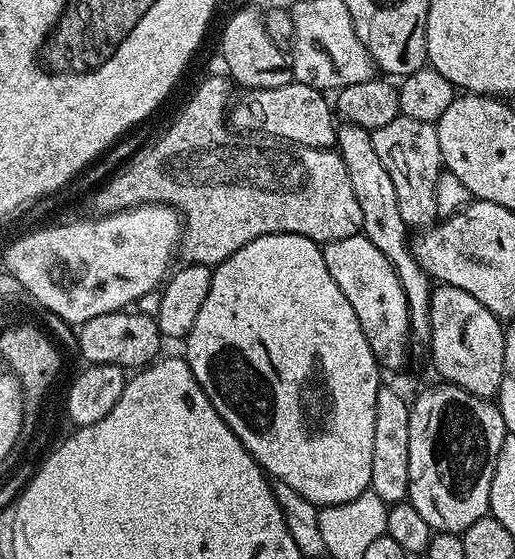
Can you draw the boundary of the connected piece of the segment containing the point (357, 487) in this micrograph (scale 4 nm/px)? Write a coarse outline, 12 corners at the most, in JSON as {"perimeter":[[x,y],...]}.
{"perimeter":[[307,236],[212,267],[184,360],[270,479],[371,484],[383,370]]}

